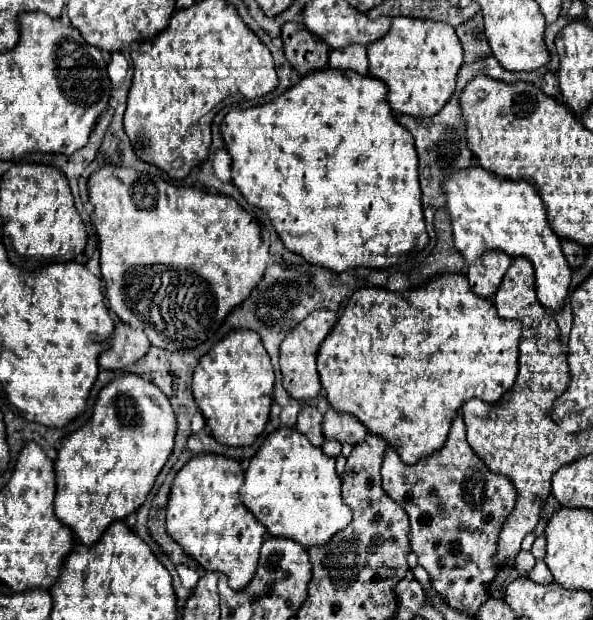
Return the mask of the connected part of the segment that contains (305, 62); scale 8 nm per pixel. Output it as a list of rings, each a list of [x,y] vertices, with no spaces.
[[[285,22],[281,28],[281,38],[285,58],[301,76],[327,64],[329,46],[309,32],[301,22]]]

